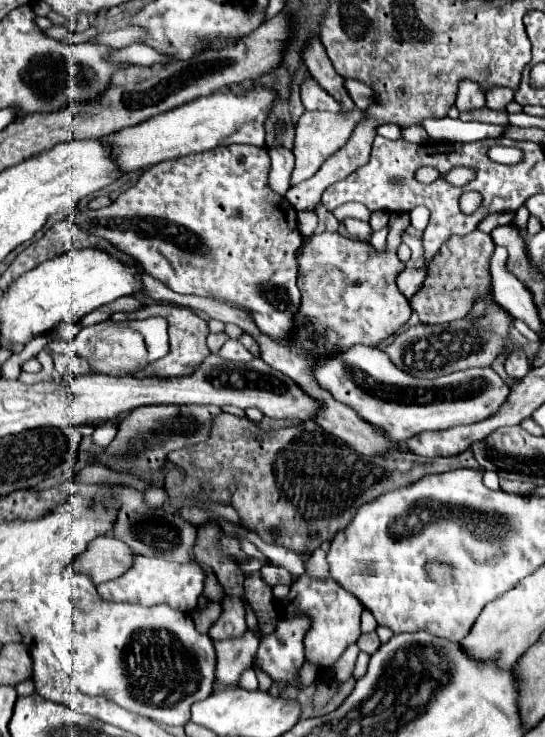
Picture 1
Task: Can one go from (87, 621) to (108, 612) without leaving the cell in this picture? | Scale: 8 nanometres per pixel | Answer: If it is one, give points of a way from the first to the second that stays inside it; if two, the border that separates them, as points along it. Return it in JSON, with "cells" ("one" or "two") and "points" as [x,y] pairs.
{"cells":"one","points":[[97,613]]}

